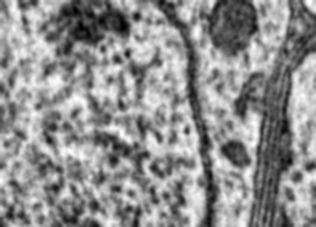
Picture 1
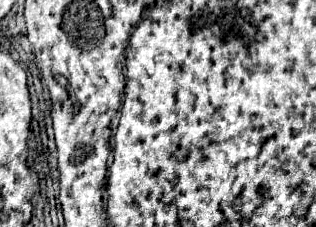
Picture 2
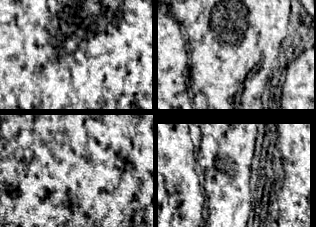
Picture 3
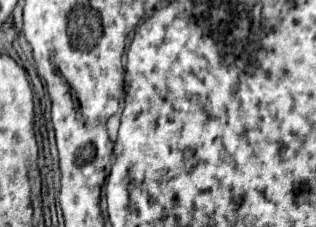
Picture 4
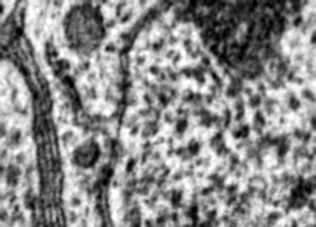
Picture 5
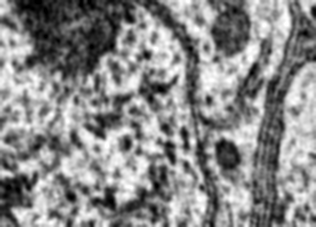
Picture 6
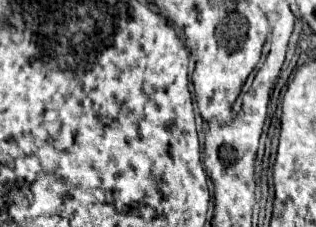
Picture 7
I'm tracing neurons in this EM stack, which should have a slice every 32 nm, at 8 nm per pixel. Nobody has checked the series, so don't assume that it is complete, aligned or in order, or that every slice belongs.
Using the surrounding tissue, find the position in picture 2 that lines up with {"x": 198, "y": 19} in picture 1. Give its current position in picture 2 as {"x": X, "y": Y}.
{"x": 117, "y": 19}

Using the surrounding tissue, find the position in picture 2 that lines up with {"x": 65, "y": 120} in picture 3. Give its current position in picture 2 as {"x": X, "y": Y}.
{"x": 245, "y": 119}

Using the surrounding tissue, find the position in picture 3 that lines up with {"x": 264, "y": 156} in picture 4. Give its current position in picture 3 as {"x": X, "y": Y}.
{"x": 46, "y": 157}

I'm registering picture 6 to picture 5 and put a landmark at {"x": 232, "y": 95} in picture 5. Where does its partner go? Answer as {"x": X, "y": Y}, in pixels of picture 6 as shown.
{"x": 83, "y": 95}

